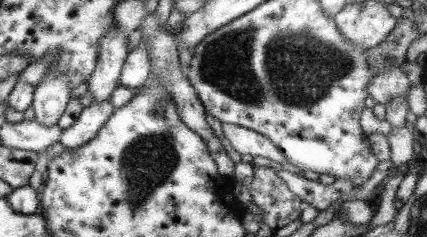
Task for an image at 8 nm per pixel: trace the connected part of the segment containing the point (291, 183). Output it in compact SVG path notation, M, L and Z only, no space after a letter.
M271 162L271 170L274 170L275 175L283 180L287 189L293 196L299 198L303 206L305 204L311 205L318 212L325 211L341 194L349 194L353 188L351 180L348 179L335 179L332 184L323 186L318 181L314 182L314 180L305 179L283 170L281 164L273 164L273 162Z

